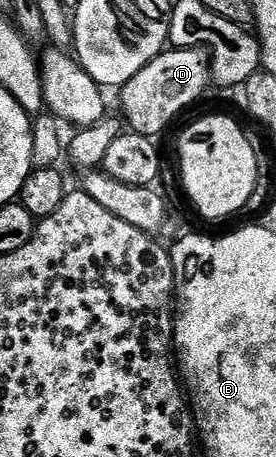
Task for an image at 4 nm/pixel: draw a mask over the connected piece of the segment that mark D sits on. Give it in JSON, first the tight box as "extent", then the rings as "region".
{"extent":[118,47,210,139],"region":[[[168,47],[165,53],[158,53],[148,60],[146,67],[142,67],[138,75],[134,75],[134,79],[118,89],[121,109],[119,112],[127,128],[131,132],[153,139],[159,138],[159,133],[187,105],[194,104],[207,91],[208,85],[210,86],[210,58],[205,50]]]}

